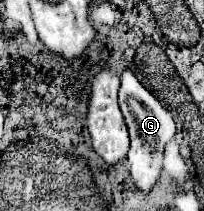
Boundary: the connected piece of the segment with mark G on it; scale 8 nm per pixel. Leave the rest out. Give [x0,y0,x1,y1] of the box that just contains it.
[118,69,176,191]

